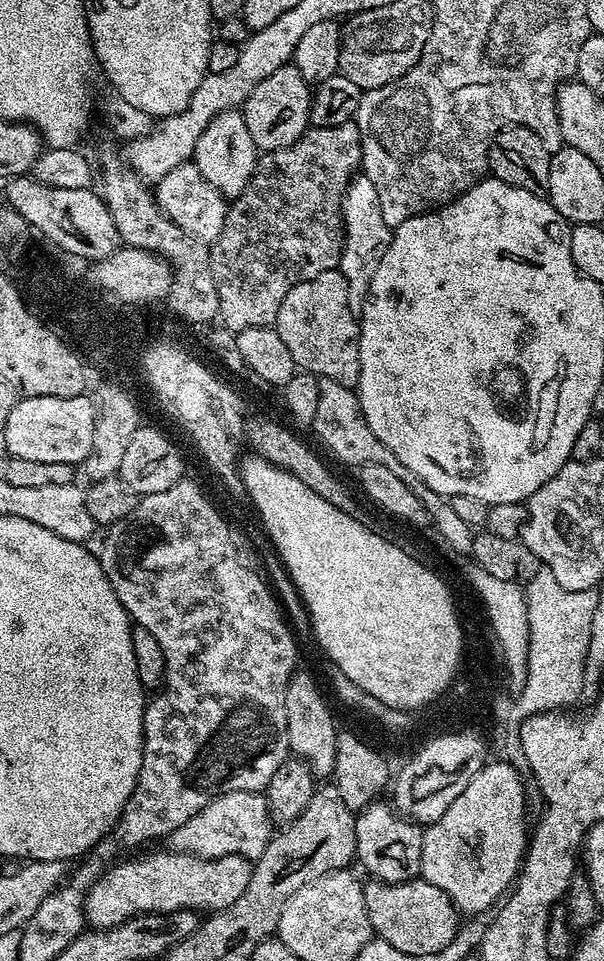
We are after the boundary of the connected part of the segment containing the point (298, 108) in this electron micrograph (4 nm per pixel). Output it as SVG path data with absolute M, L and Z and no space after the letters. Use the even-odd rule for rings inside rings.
M293 66L274 70L274 74L270 74L270 78L258 82L254 94L250 94L250 98L246 98L246 102L242 106L246 126L250 130L250 138L254 138L256 149L261 153L282 150L286 146L290 146L302 133L308 131L312 94L313 89L310 84Z

